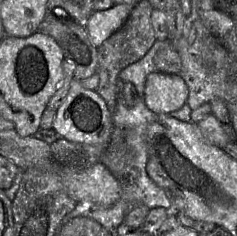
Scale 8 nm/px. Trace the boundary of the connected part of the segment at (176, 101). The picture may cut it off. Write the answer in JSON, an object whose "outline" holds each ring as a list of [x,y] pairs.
{"outline":[[[153,72],[147,76],[142,99],[153,113],[170,114],[182,108],[188,96],[188,86],[180,75]]]}

